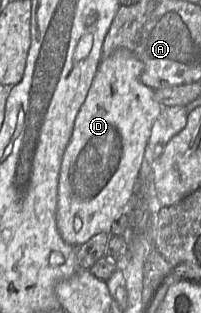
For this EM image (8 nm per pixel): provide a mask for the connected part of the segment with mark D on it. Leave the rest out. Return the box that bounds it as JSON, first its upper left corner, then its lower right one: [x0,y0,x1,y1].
[56,48,166,248]

